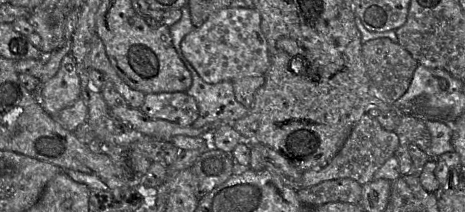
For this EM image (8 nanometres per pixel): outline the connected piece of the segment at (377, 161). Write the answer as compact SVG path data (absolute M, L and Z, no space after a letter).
M364 114L353 127L350 135L333 159L322 168L310 169L302 174L302 188L309 188L323 181L350 178L360 185L374 179L375 172L392 156L403 140L395 131L384 129L371 114Z

